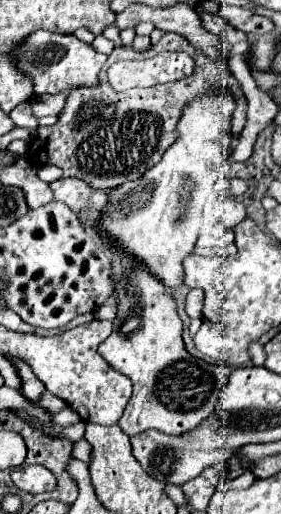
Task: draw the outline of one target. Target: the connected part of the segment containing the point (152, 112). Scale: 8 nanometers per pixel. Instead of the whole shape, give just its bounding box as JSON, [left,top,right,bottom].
[29,33,221,189]

